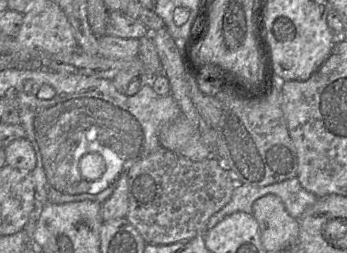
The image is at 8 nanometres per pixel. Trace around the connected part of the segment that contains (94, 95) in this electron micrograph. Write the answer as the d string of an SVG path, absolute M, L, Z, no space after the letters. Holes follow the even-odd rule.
M37 69L32 70L32 75L27 76L28 81L31 84L31 89L26 91L24 86L21 87L21 90L16 90L16 101L17 101L17 109L19 112L20 125L25 130L25 138L31 143L35 150L36 154L36 167L31 172L35 183L35 192L37 196L37 203L40 204L64 204L68 202L76 202L83 200L96 201L99 203L103 203L114 191L116 182L120 175L127 173L128 170L138 161L147 157L151 153L157 151L161 146L159 142L159 131L160 129L181 116L181 112L177 103L171 94L160 96L156 94L151 86L151 81L145 82L141 89L132 96L127 96L117 91L113 82L108 79L96 78L91 76L85 76L80 74L75 74L71 72L54 72L47 69ZM87 153L98 153L105 162L105 172L103 175L95 181L88 181L82 178L79 171L79 161L80 158Z

